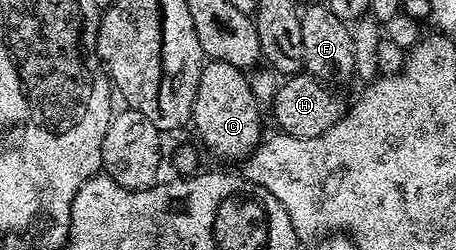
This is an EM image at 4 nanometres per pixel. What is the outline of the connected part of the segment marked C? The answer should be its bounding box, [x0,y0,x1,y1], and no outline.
[192,62,263,161]

